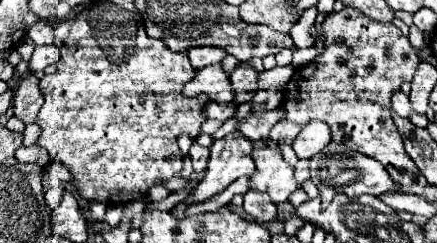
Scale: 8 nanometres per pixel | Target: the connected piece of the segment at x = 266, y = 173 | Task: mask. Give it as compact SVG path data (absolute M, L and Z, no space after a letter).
M254 148L252 157L256 169L251 177L251 189L267 193L275 203L287 201L289 195L299 189L293 177L293 167L285 163L279 149Z

